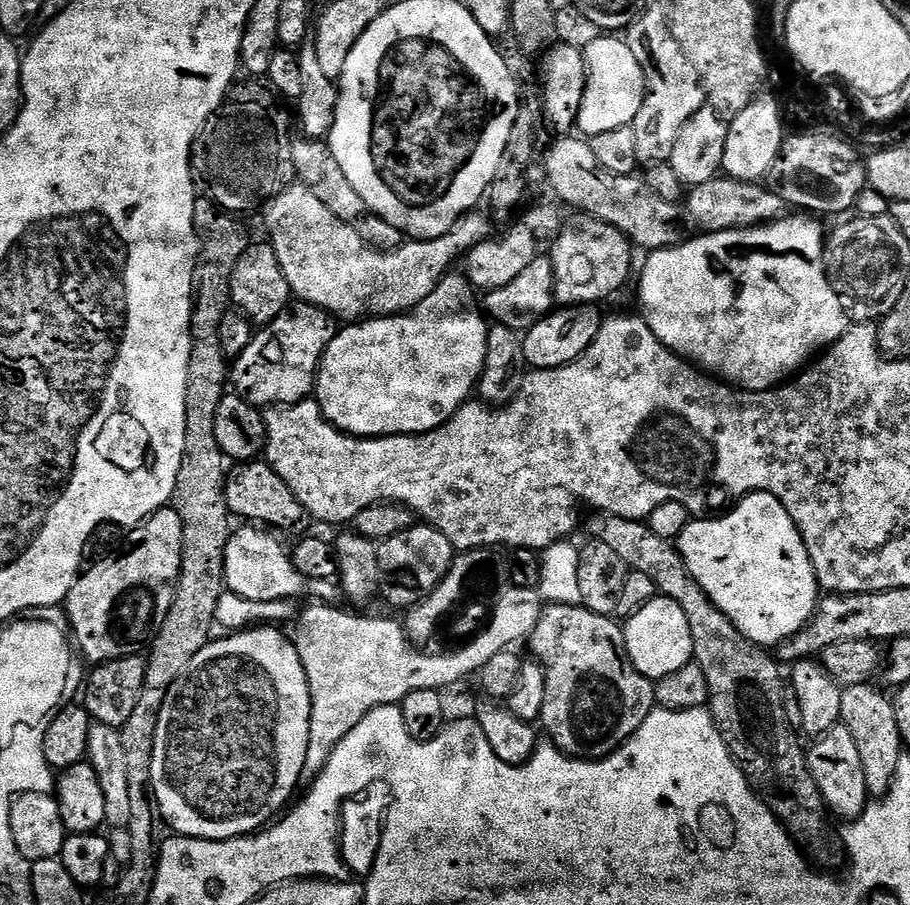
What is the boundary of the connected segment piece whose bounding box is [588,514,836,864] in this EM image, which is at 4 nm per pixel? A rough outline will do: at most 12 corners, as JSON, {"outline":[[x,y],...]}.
{"outline":[[648,523],[589,537],[682,606],[707,707],[752,791],[805,853],[832,828],[786,718],[786,676]]}

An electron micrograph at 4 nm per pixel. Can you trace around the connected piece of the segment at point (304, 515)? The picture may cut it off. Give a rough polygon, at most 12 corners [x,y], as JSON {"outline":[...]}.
{"outline":[[263,459],[224,482],[233,517],[272,530],[310,524],[294,490]]}

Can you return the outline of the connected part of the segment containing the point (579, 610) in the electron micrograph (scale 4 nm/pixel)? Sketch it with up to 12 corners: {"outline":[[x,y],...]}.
{"outline":[[548,604],[530,637],[545,737],[617,752],[657,707],[624,629]]}

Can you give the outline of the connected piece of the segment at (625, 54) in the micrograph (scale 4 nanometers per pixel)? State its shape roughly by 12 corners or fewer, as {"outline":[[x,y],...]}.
{"outline":[[627,39],[582,51],[576,123],[591,138],[631,127],[645,80]]}

